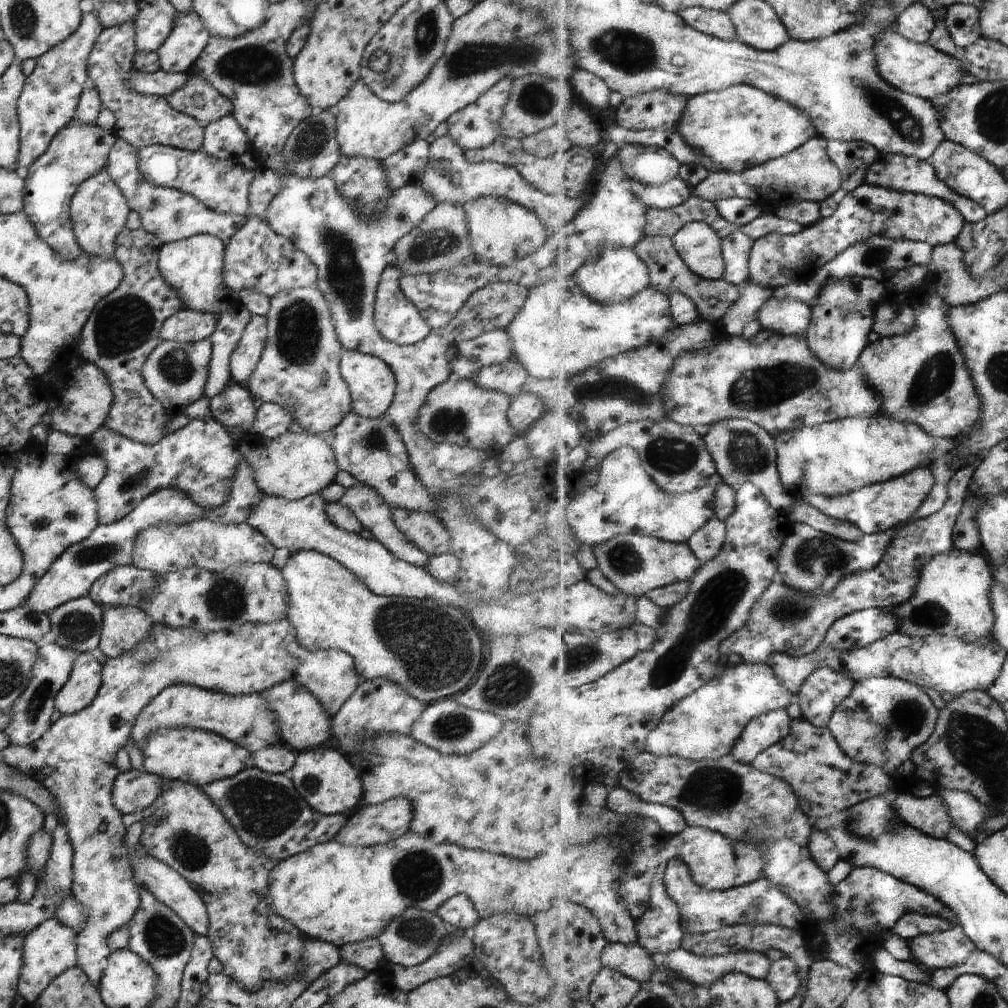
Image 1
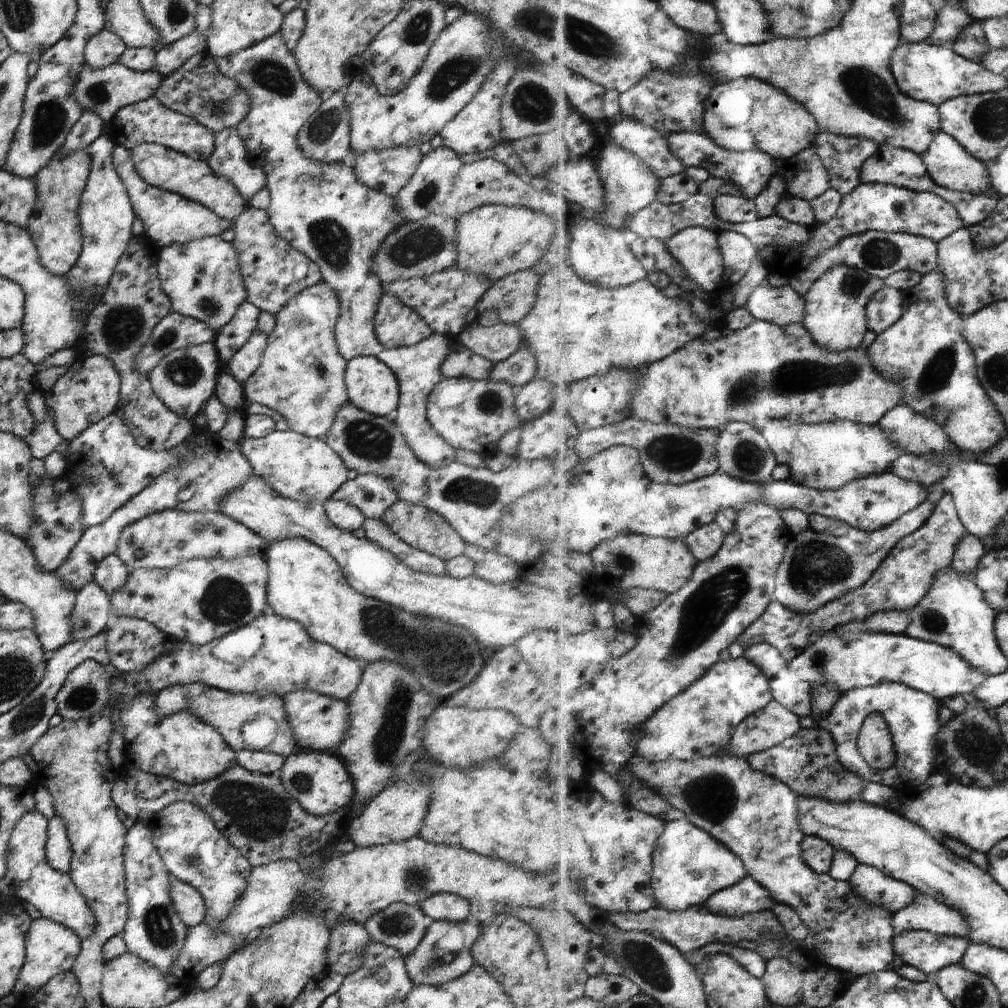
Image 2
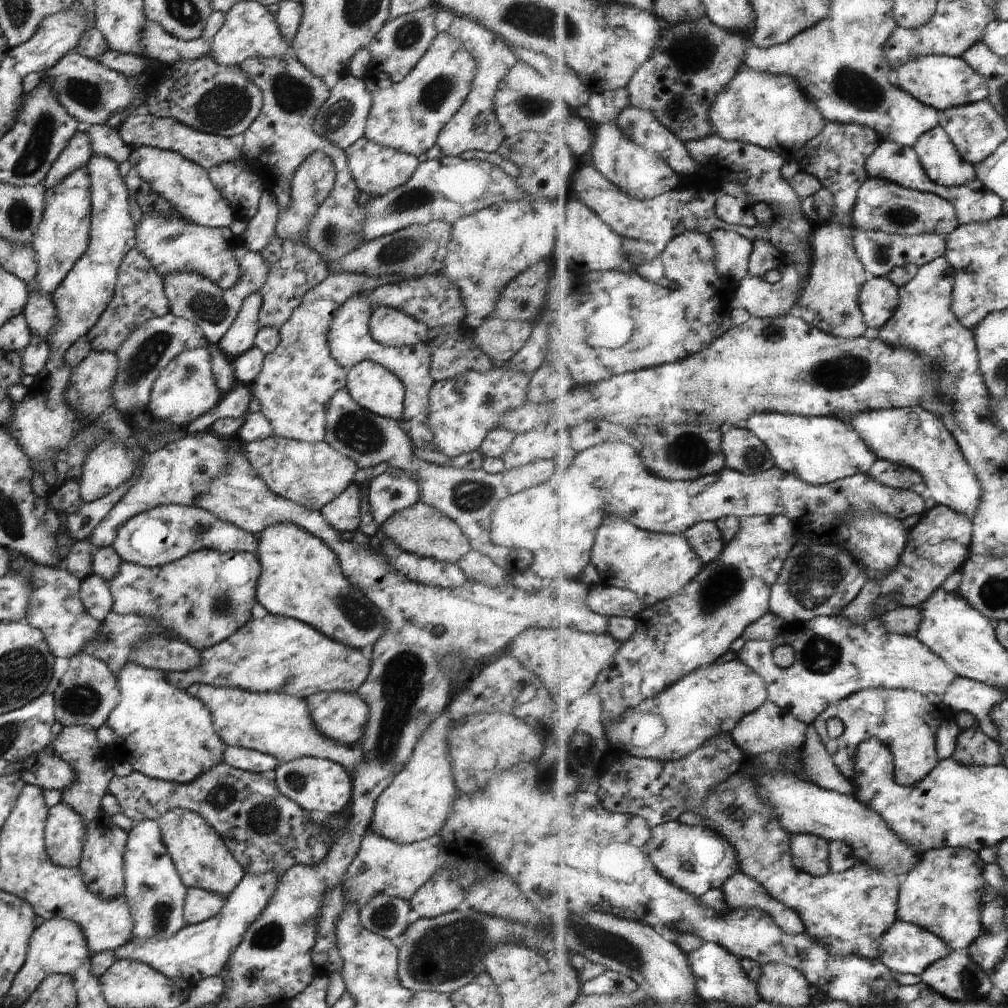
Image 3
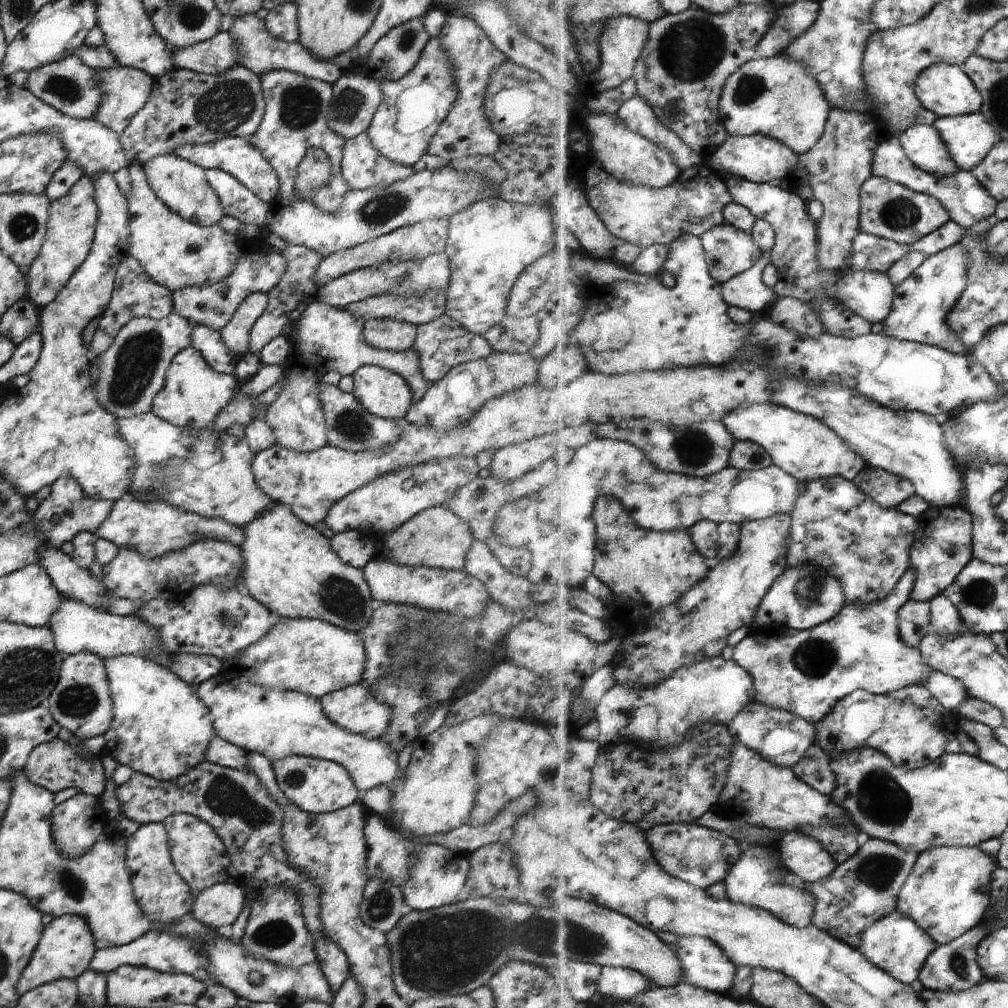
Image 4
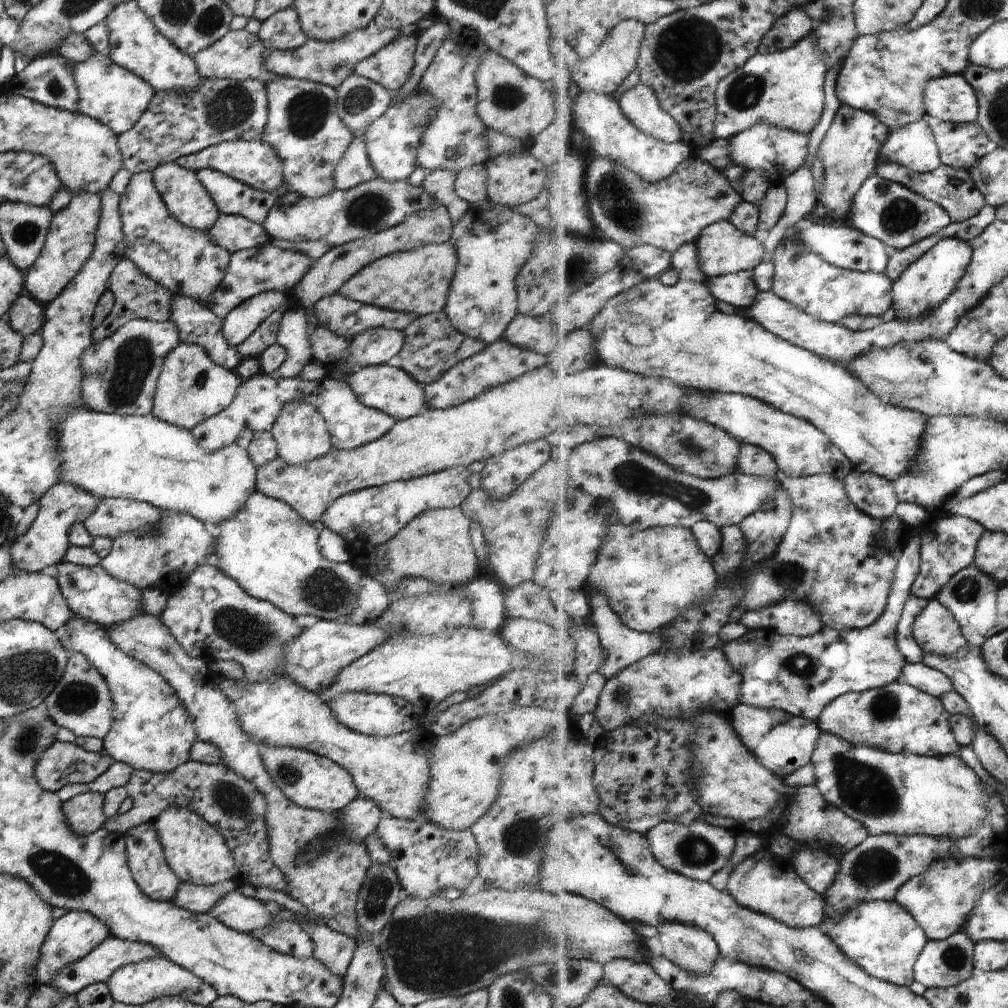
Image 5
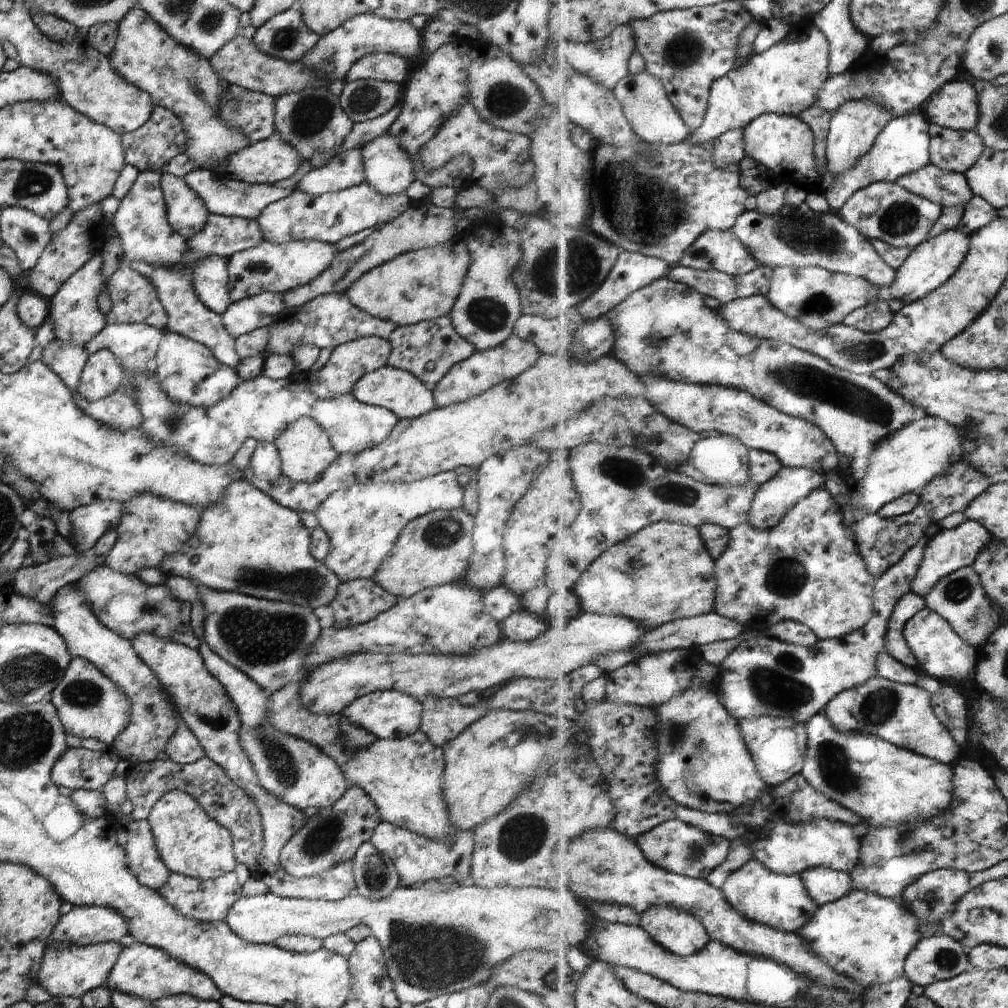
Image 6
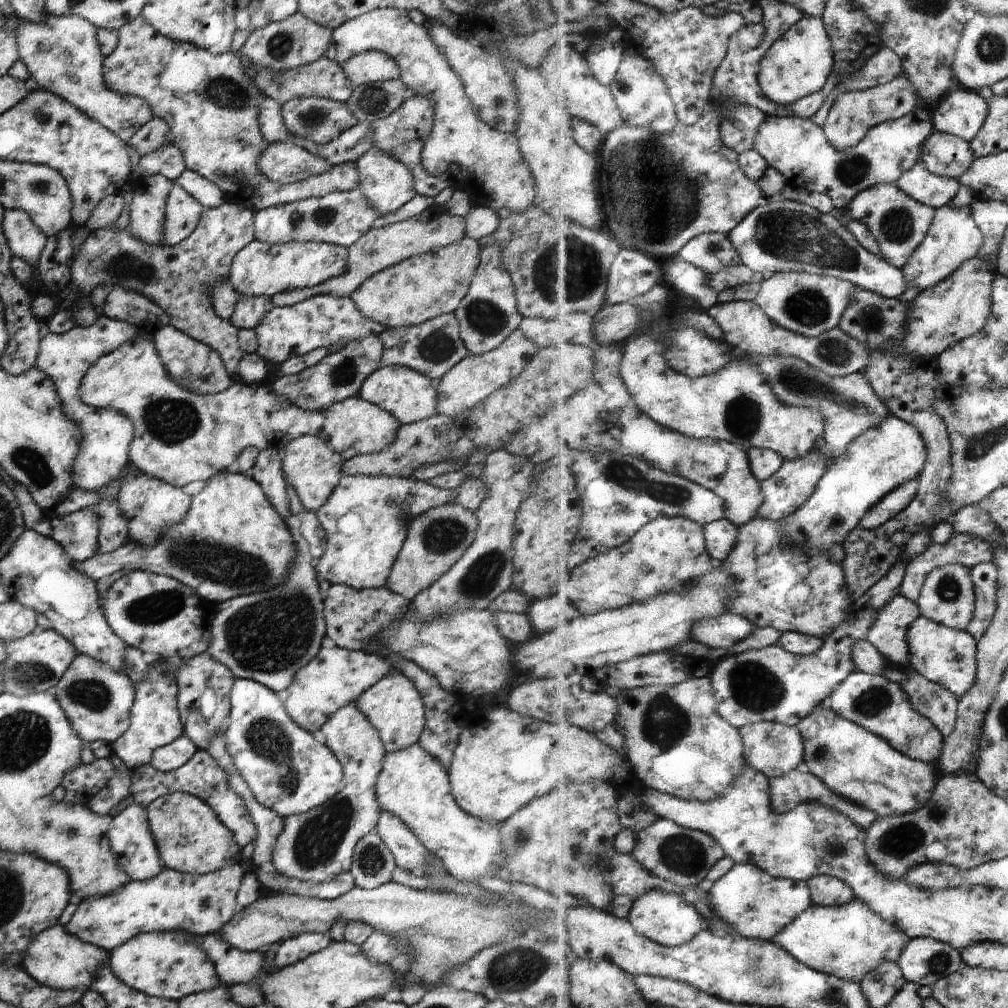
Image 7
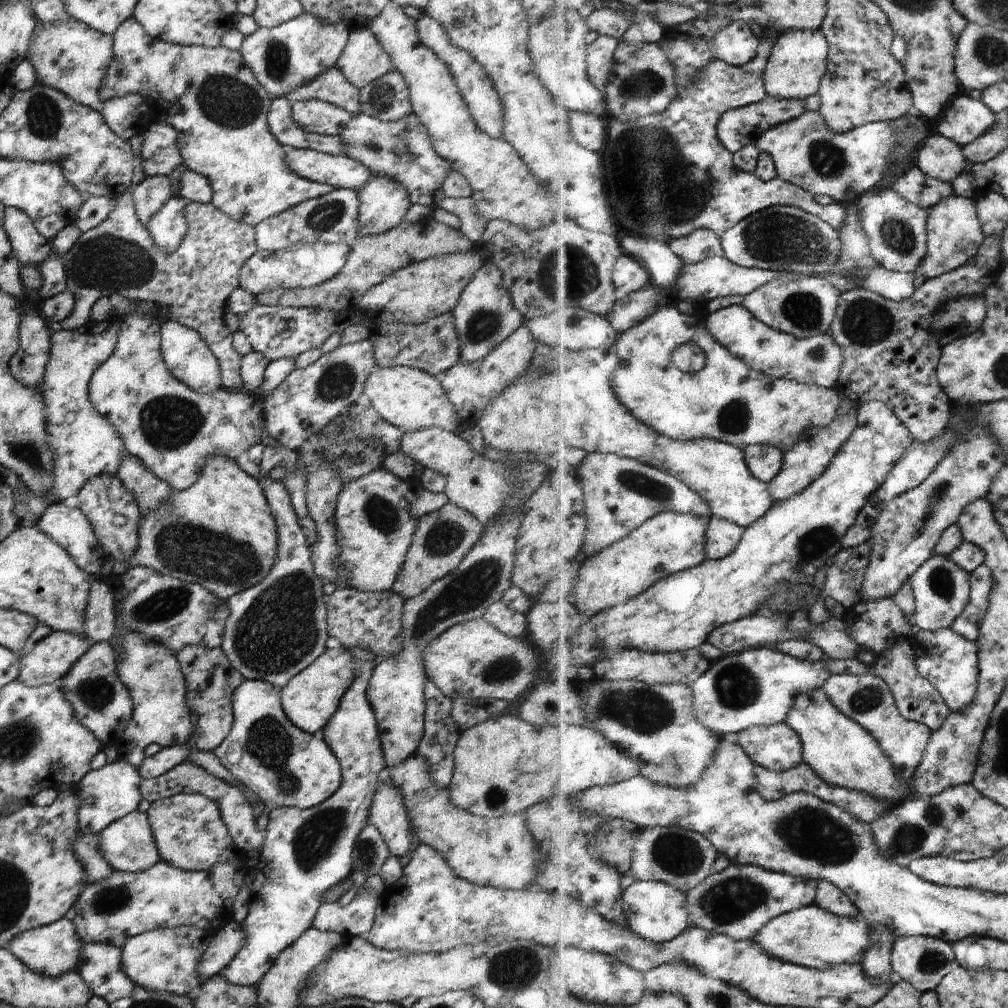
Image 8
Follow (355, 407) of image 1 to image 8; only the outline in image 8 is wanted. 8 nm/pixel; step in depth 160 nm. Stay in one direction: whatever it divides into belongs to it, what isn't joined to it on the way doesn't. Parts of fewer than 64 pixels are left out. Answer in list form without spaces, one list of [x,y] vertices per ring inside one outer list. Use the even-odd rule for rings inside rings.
[[[375,367],[365,379],[363,393],[367,396],[370,406],[379,416],[398,428],[402,433],[413,432],[429,427],[439,427],[446,431],[459,434],[463,427],[451,403],[442,391],[439,381],[430,374],[413,367]]]

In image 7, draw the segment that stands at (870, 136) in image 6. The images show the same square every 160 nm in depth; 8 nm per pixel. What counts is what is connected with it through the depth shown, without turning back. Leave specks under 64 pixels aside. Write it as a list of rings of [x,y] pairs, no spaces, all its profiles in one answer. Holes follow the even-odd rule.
[[[903,74],[884,85],[842,94],[832,106],[823,128],[833,148],[847,151],[851,147],[856,147],[878,124],[897,120],[917,110],[915,104],[917,104],[917,94],[911,82]]]

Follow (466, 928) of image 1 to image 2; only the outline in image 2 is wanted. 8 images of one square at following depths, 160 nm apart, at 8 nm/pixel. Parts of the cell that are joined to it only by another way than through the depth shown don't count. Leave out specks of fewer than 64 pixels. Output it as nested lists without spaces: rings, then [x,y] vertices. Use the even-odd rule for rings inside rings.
[[[437,893],[422,900],[417,905],[425,916],[434,921],[460,923],[469,916],[470,909],[466,900],[449,893]]]

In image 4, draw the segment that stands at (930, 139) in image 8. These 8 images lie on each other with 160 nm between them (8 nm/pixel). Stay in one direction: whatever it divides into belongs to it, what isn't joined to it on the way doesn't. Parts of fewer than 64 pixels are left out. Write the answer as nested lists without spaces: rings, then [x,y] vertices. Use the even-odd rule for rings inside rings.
[[[981,110],[976,113],[940,117],[934,127],[939,130],[960,170],[972,171],[981,164],[1002,138]]]

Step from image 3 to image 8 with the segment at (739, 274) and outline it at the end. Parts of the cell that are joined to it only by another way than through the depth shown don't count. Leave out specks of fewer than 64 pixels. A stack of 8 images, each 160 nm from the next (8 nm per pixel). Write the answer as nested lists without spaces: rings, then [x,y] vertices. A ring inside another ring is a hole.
[[[707,228],[693,230],[689,236],[675,238],[668,245],[686,264],[695,264],[709,257],[725,257],[720,236]]]

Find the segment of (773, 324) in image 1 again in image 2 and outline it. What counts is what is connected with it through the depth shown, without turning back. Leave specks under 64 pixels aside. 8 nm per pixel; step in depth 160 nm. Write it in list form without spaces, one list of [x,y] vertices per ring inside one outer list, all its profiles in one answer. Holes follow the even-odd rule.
[[[765,284],[755,290],[752,296],[748,298],[745,308],[755,319],[784,327],[804,322],[806,300],[790,284],[784,287],[774,287]]]

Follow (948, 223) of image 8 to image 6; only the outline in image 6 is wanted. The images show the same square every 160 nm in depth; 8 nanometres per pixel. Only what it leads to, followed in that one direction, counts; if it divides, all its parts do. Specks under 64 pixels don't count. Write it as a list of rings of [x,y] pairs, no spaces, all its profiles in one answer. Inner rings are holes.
[[[963,229],[942,233],[939,237],[928,238],[924,243],[916,246],[907,260],[896,270],[897,278],[890,286],[890,294],[893,299],[902,300],[904,305],[923,299],[943,286],[960,270],[965,257],[970,249],[971,236]]]

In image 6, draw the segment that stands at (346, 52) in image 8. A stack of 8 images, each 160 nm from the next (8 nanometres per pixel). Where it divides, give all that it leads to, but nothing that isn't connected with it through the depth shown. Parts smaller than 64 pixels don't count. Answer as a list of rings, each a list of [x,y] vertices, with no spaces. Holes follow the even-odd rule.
[[[395,53],[367,54],[350,65],[344,82],[357,79],[375,79],[403,86],[410,72],[407,60]]]

